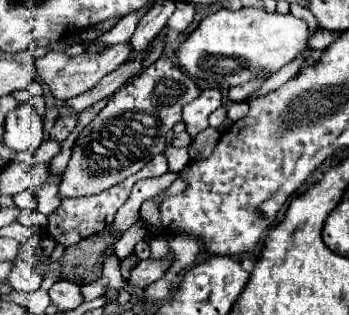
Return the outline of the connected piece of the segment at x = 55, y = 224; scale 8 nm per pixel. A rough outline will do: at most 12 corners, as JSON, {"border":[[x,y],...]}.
{"border":[[165,155],[99,195],[63,199],[47,233],[73,245],[111,225],[131,187],[167,173]]}

